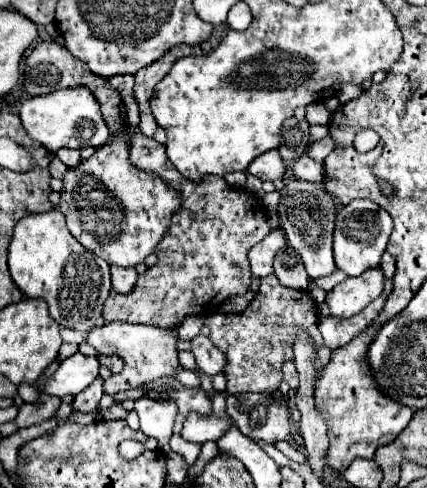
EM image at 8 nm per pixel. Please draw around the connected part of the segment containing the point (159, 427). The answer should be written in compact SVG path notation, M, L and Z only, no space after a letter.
M139 398L135 400L135 412L141 420L141 432L145 436L153 436L159 442L159 450L169 452L169 438L173 434L173 422L177 416L177 404L173 400L153 400L153 398Z

